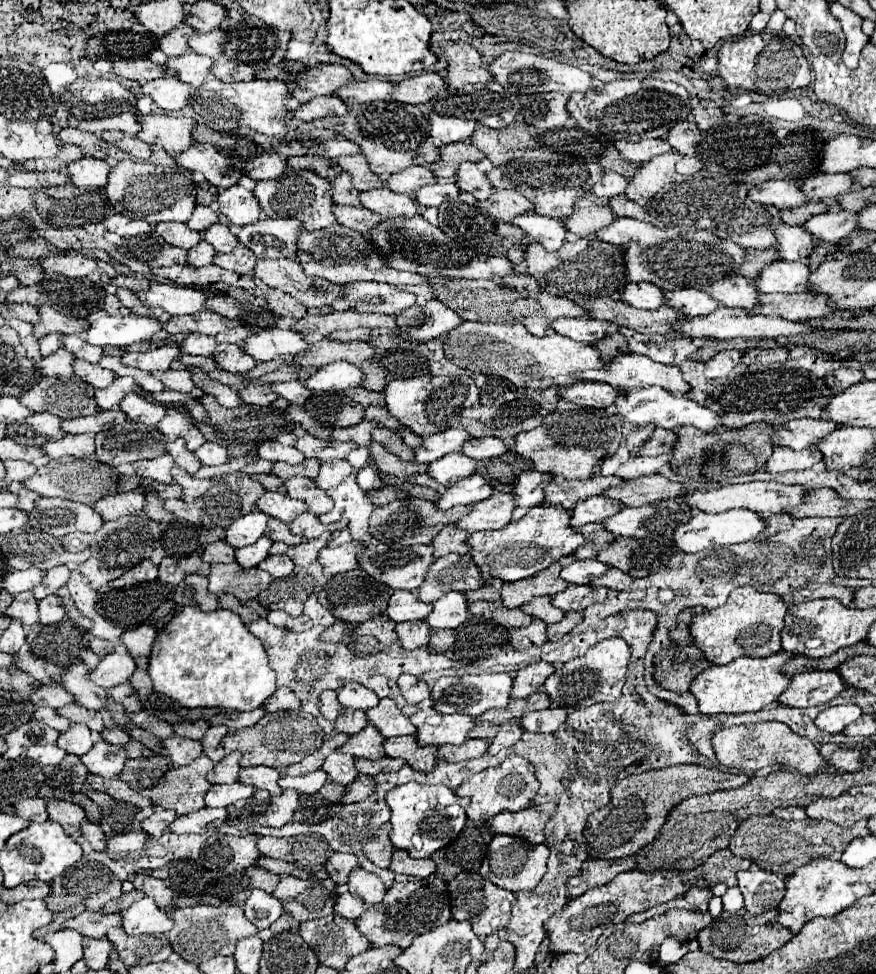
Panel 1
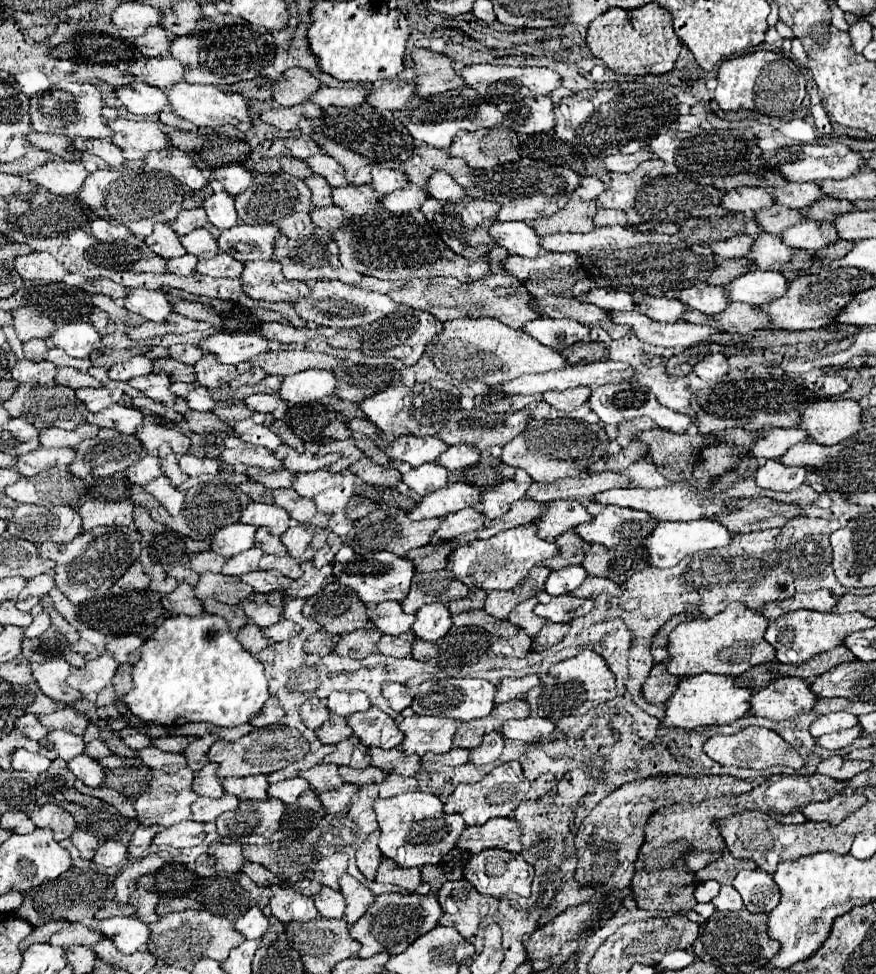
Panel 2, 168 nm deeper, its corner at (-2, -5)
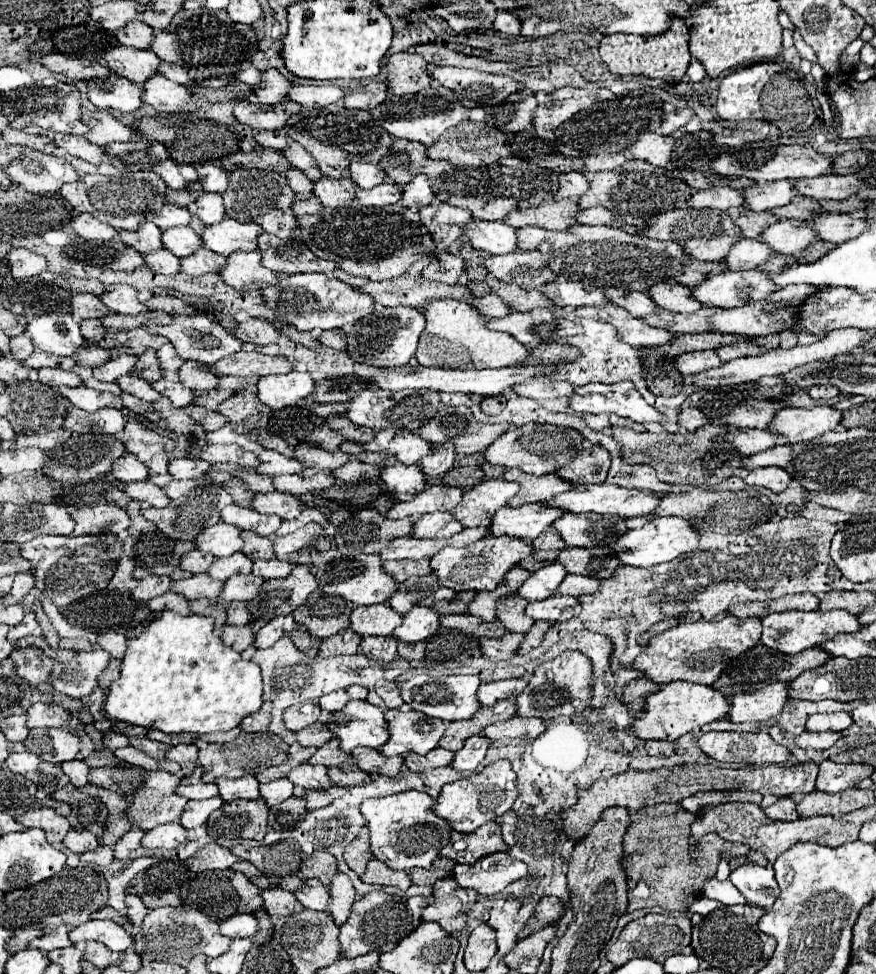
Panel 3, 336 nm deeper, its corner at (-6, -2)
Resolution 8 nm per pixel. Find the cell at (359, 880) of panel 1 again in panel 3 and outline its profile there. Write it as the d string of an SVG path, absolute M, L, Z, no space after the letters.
M342 873L334 875L334 881L328 885L328 889L330 889L330 909L326 911L332 915L336 925L342 925L350 915L350 907L356 899L356 891L348 881L348 877Z

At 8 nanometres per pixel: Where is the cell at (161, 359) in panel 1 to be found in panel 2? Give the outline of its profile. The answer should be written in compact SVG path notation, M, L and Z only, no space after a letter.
M134 356L124 364L114 364L108 370L108 376L112 380L132 380L136 376L148 376L154 372L154 360L146 358L146 356Z

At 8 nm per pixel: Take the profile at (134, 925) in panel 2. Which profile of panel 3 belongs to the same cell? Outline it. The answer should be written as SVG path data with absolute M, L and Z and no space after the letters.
M86 921L74 927L70 933L70 941L74 945L90 939L104 943L112 951L126 951L134 945L134 939L124 931L124 927L116 925L114 921Z

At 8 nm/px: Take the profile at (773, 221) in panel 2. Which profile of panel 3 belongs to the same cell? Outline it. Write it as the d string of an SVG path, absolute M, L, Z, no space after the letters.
M734 207L734 209L728 209L726 211L730 215L730 219L734 219L734 223L740 227L742 231L742 237L748 237L748 239L756 239L762 231L762 227L768 227L772 223L778 221L778 217L770 211L764 211L764 213L754 213L746 207Z

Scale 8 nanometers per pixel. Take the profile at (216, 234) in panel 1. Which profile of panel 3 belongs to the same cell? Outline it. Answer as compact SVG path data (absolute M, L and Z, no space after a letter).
M188 225L162 231L162 245L176 257L186 257L202 247L202 239Z

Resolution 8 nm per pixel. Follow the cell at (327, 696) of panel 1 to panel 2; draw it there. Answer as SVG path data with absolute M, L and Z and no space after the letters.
M310 698L310 700L306 700L302 704L300 716L302 716L302 722L310 730L316 730L316 728L320 728L330 718L330 710L318 698Z

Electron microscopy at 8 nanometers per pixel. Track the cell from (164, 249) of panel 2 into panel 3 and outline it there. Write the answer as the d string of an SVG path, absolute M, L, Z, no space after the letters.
M142 221L140 229L136 229L136 231L124 231L124 229L118 231L118 239L124 245L134 247L142 255L152 253L156 249L162 249L160 235L162 235L162 231L154 223L150 223L150 221Z

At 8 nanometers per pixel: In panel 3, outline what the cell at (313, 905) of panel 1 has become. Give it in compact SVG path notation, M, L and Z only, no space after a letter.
M278 887L276 889L264 889L260 895L264 899L264 911L270 917L294 915L294 913L300 913L304 909L302 903L290 891L284 891Z

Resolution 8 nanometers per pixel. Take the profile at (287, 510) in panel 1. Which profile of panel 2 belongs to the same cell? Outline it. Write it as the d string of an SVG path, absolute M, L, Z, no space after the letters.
M250 502L244 508L240 522L252 526L266 526L276 536L282 536L290 528L290 514L284 508L278 508L276 504Z

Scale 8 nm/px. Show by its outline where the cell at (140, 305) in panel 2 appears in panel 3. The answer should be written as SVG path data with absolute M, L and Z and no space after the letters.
M108 285L98 297L114 313L138 315L148 311L148 307L138 299L138 291L130 285Z

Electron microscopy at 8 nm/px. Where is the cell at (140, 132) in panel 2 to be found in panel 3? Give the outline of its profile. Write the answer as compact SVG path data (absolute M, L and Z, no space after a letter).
M94 111L94 113L80 115L80 117L90 127L90 131L84 135L84 139L88 139L94 145L104 147L112 141L132 141L138 137L130 125L120 123L116 117L112 117L106 111Z

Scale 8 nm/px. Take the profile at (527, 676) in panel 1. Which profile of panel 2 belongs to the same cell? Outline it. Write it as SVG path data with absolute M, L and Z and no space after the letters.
M536 674L522 676L522 678L504 678L504 680L498 684L498 692L496 692L494 702L500 704L500 702L524 698L526 692L528 692L530 688L538 686L538 684L540 684L540 676L536 676Z

